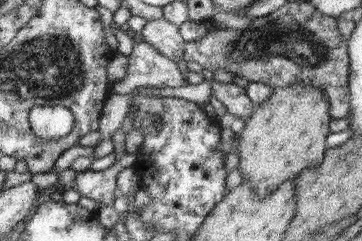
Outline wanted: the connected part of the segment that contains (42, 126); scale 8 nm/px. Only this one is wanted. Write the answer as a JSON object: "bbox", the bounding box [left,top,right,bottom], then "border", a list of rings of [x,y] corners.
{"bbox":[28,105,71,140],"border":[[[35,105],[28,115],[31,129],[39,140],[65,137],[71,130],[71,117],[62,105]]]}

